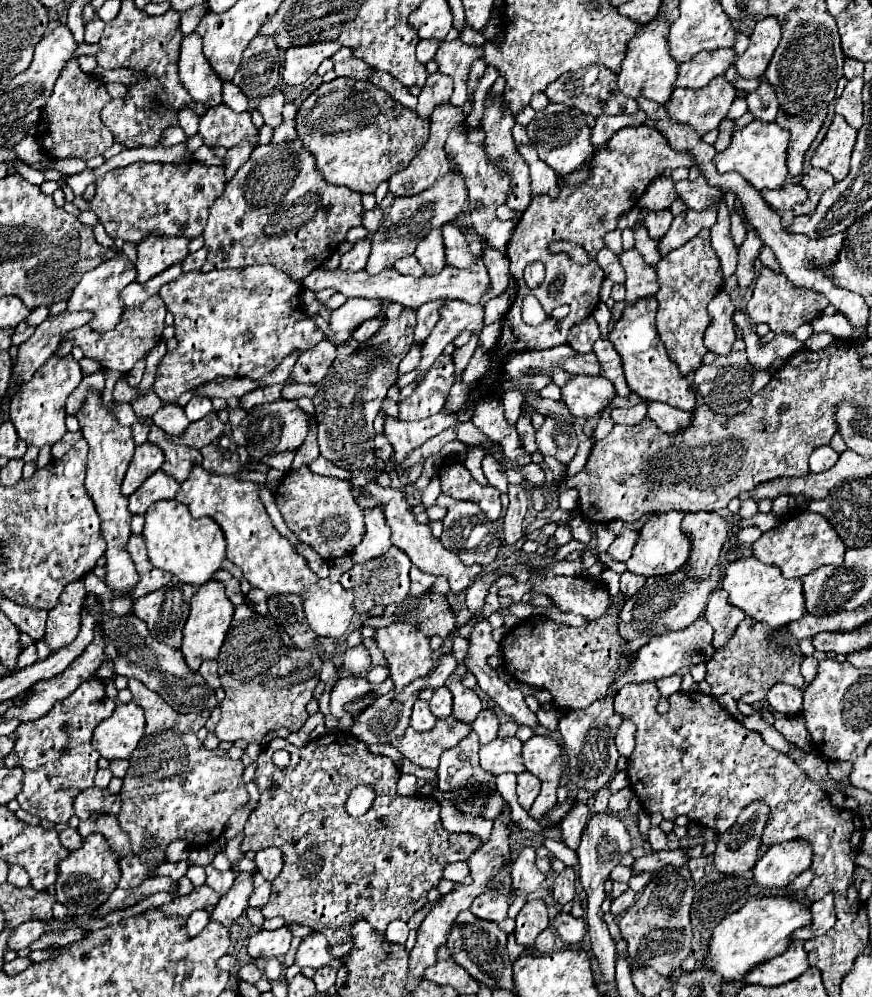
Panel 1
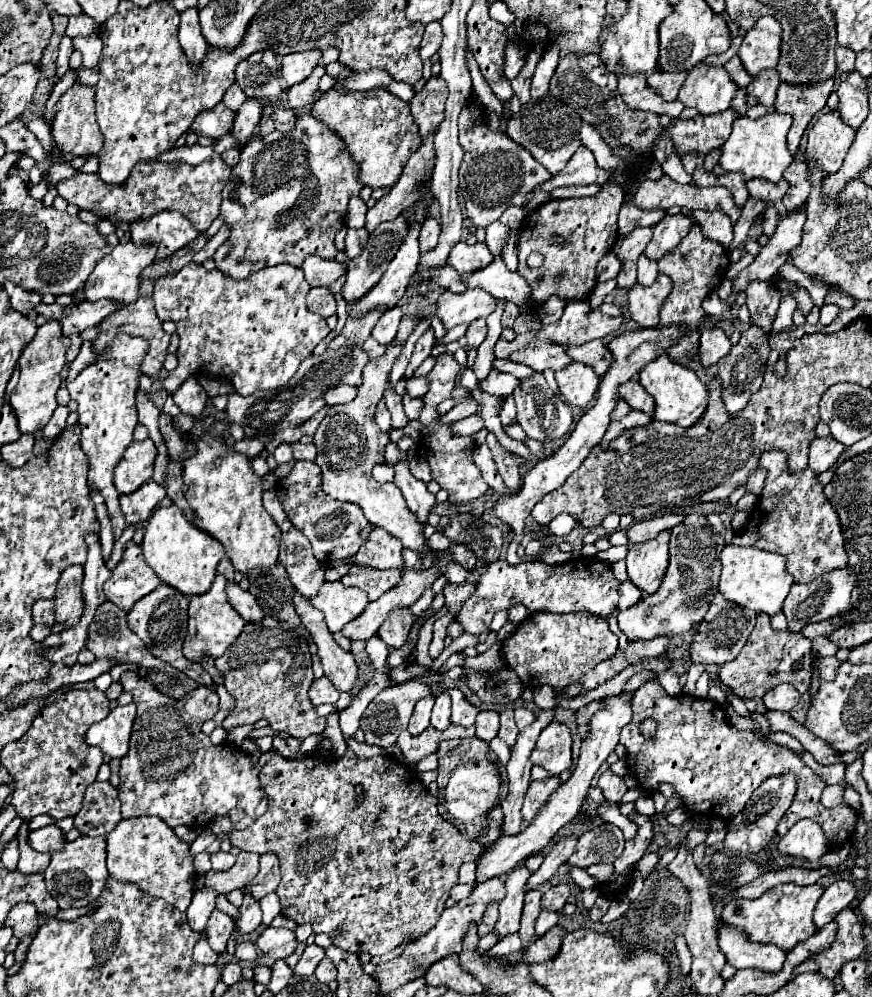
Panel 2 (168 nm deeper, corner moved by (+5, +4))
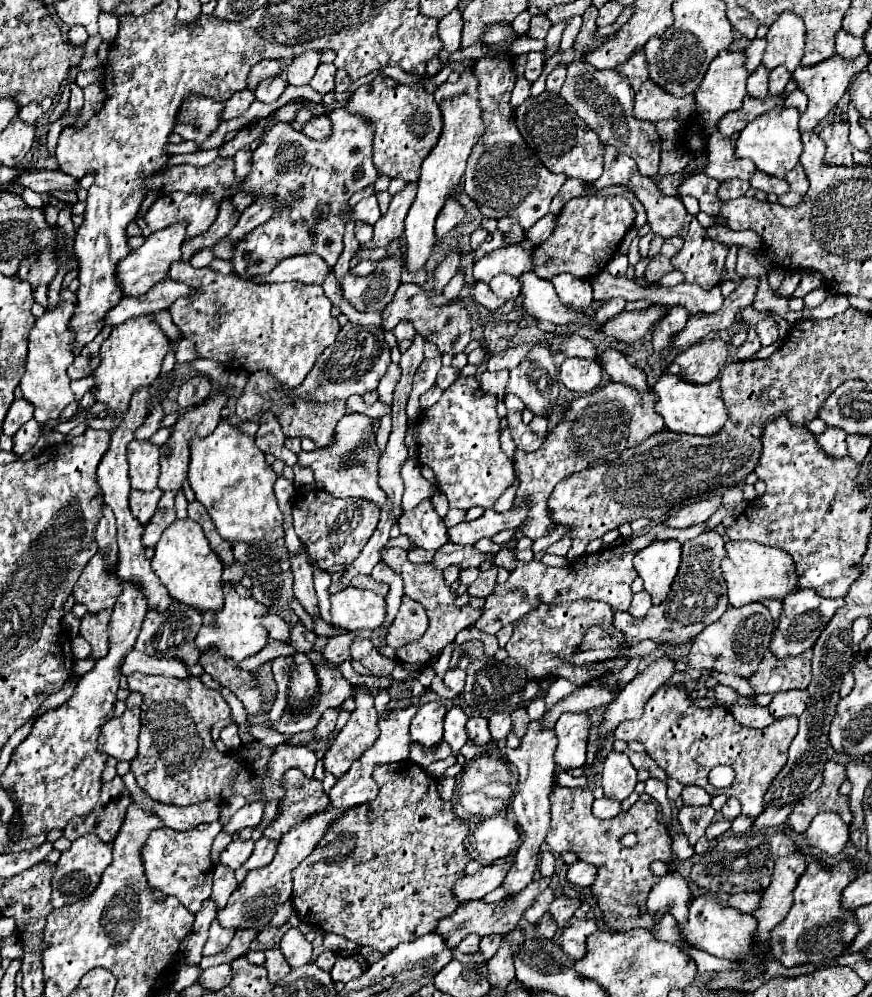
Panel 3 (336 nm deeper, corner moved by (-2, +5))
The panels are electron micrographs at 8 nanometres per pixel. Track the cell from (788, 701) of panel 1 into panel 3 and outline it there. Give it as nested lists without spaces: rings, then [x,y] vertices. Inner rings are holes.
[[[787,690],[773,696],[769,704],[769,712],[773,718],[785,718],[785,716],[801,716],[807,706],[809,694],[805,690]]]

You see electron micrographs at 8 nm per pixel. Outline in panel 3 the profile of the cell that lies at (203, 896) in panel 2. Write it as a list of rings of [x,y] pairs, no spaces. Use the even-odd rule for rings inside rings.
[[[217,864],[213,870],[213,894],[211,894],[211,898],[217,902],[217,908],[225,906],[235,888],[237,888],[235,872],[229,866]]]

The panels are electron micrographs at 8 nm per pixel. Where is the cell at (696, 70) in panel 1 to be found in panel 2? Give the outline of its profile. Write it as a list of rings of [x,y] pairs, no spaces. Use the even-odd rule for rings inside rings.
[[[654,71],[654,73],[648,77],[648,85],[650,85],[652,89],[656,89],[664,101],[676,101],[678,89],[680,89],[682,83],[686,81],[686,75],[688,75],[686,71],[680,71],[680,73]]]

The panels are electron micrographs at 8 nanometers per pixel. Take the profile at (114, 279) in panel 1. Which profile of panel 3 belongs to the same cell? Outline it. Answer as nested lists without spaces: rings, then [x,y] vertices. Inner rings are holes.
[[[177,222],[177,224],[169,226],[169,228],[153,232],[145,240],[145,244],[141,248],[133,250],[125,260],[121,260],[121,264],[117,268],[117,278],[119,278],[119,282],[123,286],[125,296],[141,296],[141,294],[145,294],[149,288],[153,288],[157,282],[161,282],[167,276],[171,264],[181,258],[181,244],[185,242],[185,236],[187,236],[185,228],[187,228],[185,222]]]

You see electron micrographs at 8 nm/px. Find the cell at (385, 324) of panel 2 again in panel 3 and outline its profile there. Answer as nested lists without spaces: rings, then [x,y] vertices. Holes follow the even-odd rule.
[[[399,322],[393,332],[395,332],[395,338],[397,338],[399,342],[401,342],[401,340],[413,340],[413,338],[417,336],[417,330],[413,328],[411,322]]]

